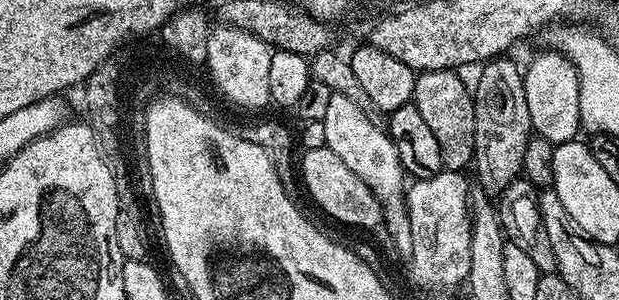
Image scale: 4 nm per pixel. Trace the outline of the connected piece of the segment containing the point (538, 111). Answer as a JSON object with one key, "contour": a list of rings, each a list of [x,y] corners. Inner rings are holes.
{"contour":[[[558,51],[543,52],[523,71],[525,101],[529,101],[529,121],[536,135],[553,144],[568,143],[580,134],[581,89],[575,66]]]}

